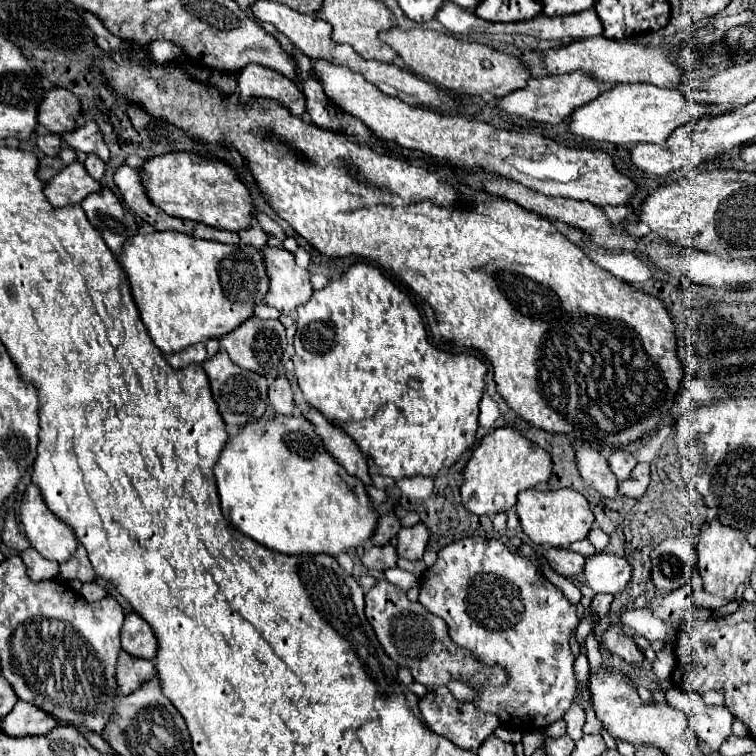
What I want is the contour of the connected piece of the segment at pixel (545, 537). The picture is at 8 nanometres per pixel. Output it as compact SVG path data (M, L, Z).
M531 488L527 492L519 492L517 514L523 532L529 536L529 540L543 548L569 548L571 542L587 538L591 524L595 520L585 496L567 488L547 490L547 492L539 492Z

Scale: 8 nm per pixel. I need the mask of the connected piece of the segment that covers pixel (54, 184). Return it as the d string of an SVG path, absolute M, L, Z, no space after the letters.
M81 162L65 166L59 174L55 174L55 178L45 182L45 196L55 208L79 204L87 194L97 190L101 190L101 184L85 172Z

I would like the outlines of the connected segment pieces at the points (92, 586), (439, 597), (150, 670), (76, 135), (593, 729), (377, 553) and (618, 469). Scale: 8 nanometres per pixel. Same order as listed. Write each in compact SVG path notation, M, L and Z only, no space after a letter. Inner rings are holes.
M89 582L89 584L83 584L83 588L81 588L81 596L83 596L87 602L95 602L95 600L105 598L107 592L105 592L105 588L101 588L99 584Z
M463 538L441 548L437 556L437 562L421 574L419 602L431 614L447 622L451 640L457 646L467 648L479 662L487 666L497 664L509 672L509 682L505 686L485 686L481 690L471 686L479 694L475 706L483 712L497 714L505 724L515 728L525 728L533 722L535 732L563 718L577 690L573 676L575 656L569 646L569 638L579 626L575 606L569 604L561 588L551 584L527 558L511 552L495 538Z
M125 650L119 652L115 678L117 678L117 690L121 694L131 694L133 690L137 690L143 682L147 682L153 676L157 676L157 672L151 660L133 658Z
M85 120L81 122L75 130L65 132L63 140L75 150L75 152L83 152L83 154L97 154L103 162L109 160L109 150L103 142L103 136L97 128L97 124L93 120Z
M587 710L587 722L583 726L583 734L599 734L601 728L603 728L603 724L595 716L595 712L593 710Z
M387 544L387 546L367 546L367 548L363 548L361 562L369 570L385 572L391 566L397 566L397 552L391 544Z
M615 450L615 452L607 458L607 462L609 462L609 468L613 470L613 474L617 476L617 480L627 480L629 474L631 474L631 470L633 470L635 464L637 464L635 456L629 454L629 452L623 452L623 450Z

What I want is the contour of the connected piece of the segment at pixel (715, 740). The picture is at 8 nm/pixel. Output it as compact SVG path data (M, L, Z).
M671 688L665 694L665 702L685 712L689 728L693 728L699 740L705 742L711 750L719 750L723 740L731 734L731 712L725 706L707 706L697 692Z

